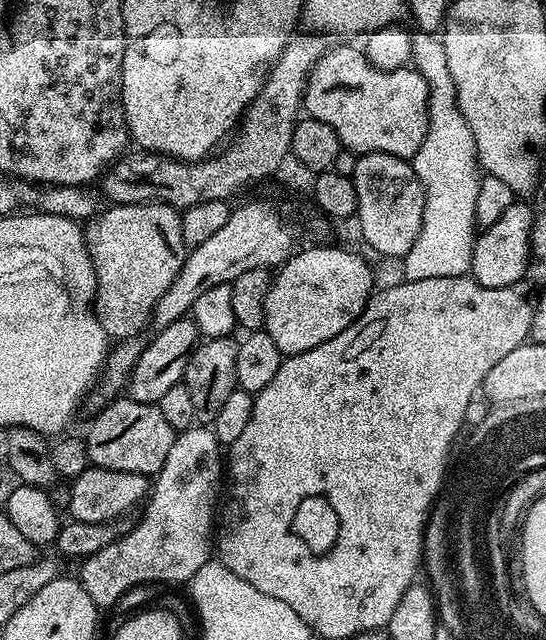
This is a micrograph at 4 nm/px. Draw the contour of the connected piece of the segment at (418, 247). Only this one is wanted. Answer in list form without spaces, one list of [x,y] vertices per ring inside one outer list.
[[[416,33],[413,41],[413,66],[425,80],[429,90],[429,124],[425,132],[425,140],[421,140],[421,148],[417,148],[413,165],[415,175],[424,192],[425,206],[423,223],[413,244],[413,248],[402,258],[402,277],[406,281],[433,280],[434,278],[461,278],[471,273],[471,257],[477,237],[475,213],[477,212],[477,188],[481,177],[479,157],[473,144],[473,132],[469,132],[469,124],[465,124],[465,116],[461,116],[461,108],[457,104],[457,90],[453,88],[453,76],[449,73],[449,64],[445,61],[445,48],[435,34]]]

